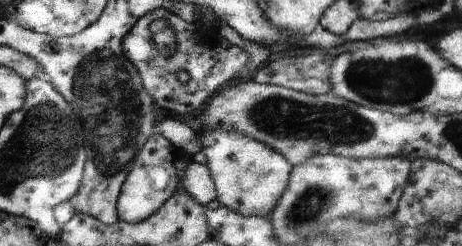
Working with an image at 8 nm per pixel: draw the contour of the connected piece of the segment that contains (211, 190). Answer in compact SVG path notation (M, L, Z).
M193 161L186 167L185 173L179 175L179 186L182 186L197 203L205 207L218 197L209 169L206 165Z

